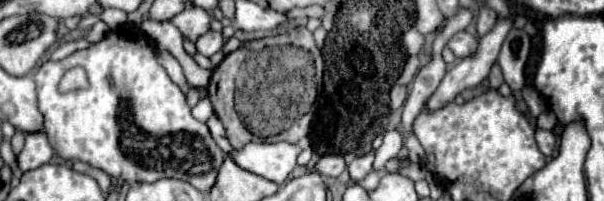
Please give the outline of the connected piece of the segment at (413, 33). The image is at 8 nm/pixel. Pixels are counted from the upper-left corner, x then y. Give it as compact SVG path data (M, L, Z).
M411 27L407 33L403 33L401 43L405 45L409 55L417 55L421 51L421 45L423 45L423 35L415 27Z

